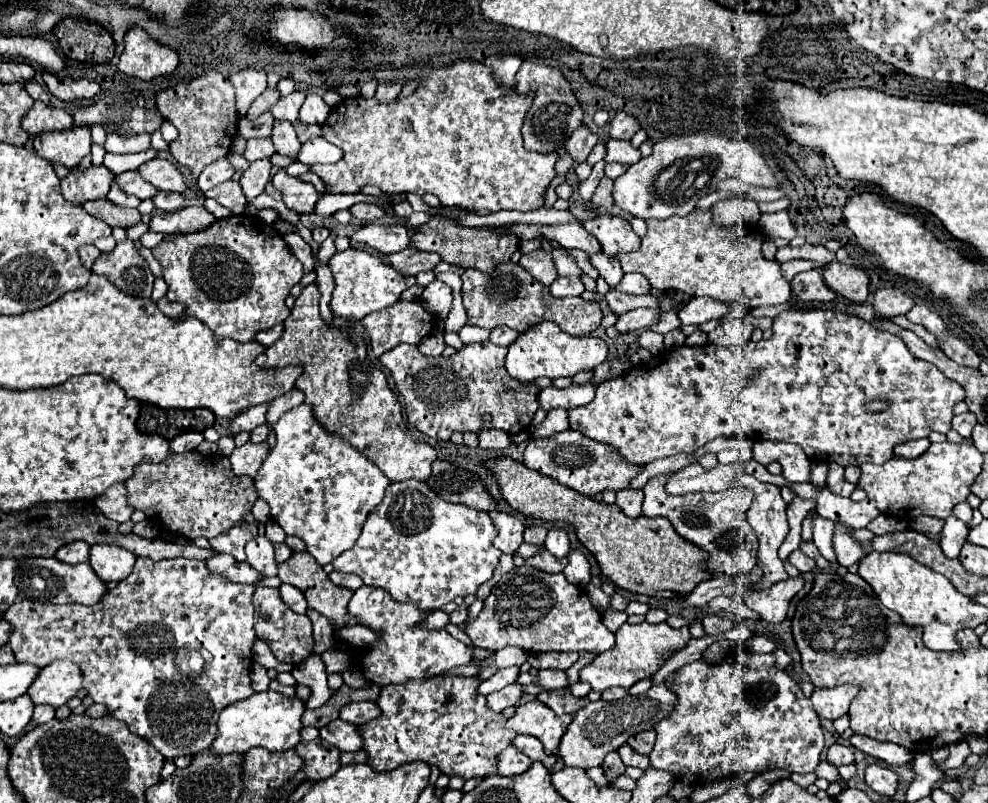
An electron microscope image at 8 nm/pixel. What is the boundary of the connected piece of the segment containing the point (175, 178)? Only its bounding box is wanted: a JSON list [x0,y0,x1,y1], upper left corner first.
[137,158,187,192]

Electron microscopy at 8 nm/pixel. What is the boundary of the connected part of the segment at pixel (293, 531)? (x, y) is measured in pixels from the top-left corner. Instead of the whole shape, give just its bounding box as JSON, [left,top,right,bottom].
[255,404,391,564]

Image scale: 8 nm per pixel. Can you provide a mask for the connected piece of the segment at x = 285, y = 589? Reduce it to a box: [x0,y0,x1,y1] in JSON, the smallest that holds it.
[279,584,307,614]

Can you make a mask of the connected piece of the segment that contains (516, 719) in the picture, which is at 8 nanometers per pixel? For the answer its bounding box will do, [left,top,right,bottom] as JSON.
[507,700,573,754]

